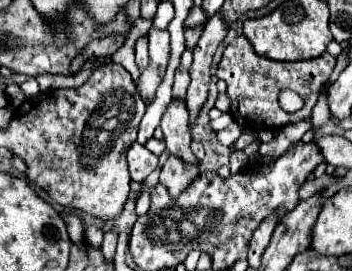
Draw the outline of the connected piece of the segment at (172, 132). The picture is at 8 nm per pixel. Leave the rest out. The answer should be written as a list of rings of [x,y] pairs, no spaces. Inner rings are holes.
[[[172,100],[166,114],[162,116],[160,128],[164,132],[164,142],[170,154],[180,156],[180,160],[184,160],[184,164],[188,166],[200,166],[200,162],[196,160],[196,156],[190,150],[190,130],[188,130],[188,110],[184,100]]]

